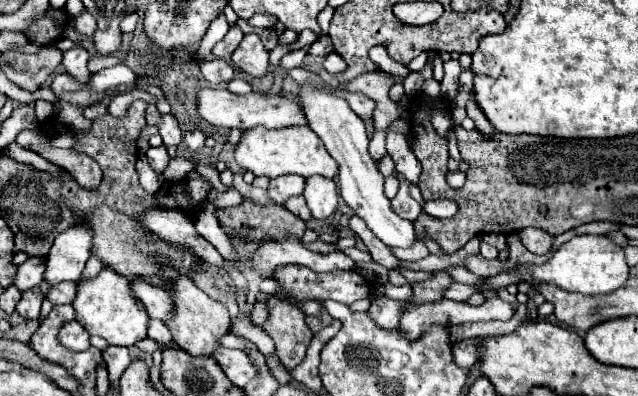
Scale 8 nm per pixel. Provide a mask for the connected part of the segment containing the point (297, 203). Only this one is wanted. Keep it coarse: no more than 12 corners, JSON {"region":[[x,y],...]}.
{"region":[[294,196],[284,204],[294,216],[308,222],[312,218],[306,200]]}

